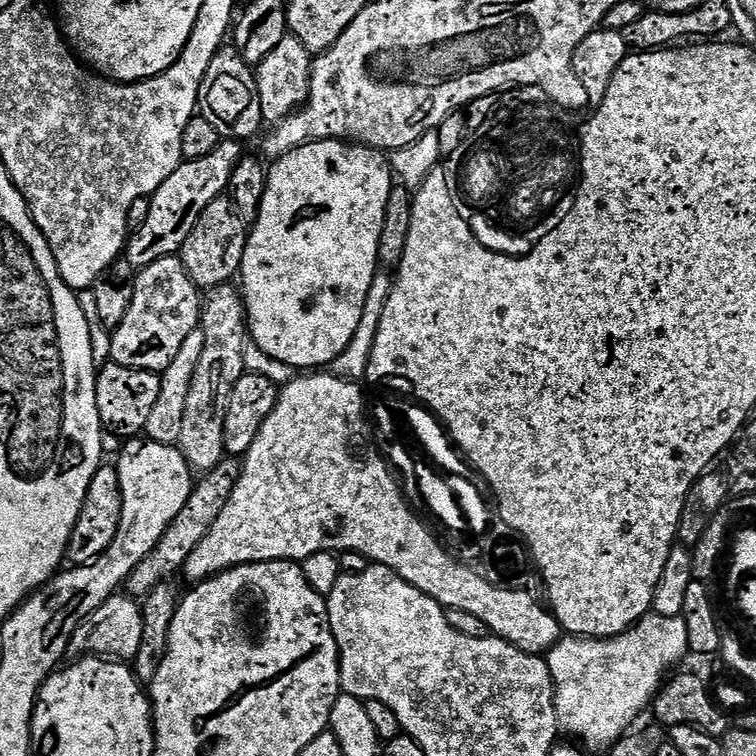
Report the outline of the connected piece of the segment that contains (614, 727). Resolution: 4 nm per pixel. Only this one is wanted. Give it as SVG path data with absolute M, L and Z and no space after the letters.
M649 614L643 616L639 622L633 628L628 628L622 634L617 636L605 636L603 638L589 638L586 636L574 636L571 634L565 635L561 640L553 646L550 651L546 654L546 659L548 662L548 669L552 675L552 681L556 687L556 717L560 723L561 729L565 733L569 732L572 736L577 736L581 740L579 743L583 745L585 749L593 748L594 751L600 752L603 750L610 750L615 746L615 744L620 743L620 739L625 736L625 734L633 727L632 724L640 716L640 711L644 707L651 705L653 703L654 697L657 692L660 691L662 685L665 683L666 675L664 676L664 671L667 670L671 664L676 664L679 662L683 656L687 657L689 655L688 651L688 639L686 638L686 622L683 616L675 616L674 618L666 618L665 616L657 616L655 614Z

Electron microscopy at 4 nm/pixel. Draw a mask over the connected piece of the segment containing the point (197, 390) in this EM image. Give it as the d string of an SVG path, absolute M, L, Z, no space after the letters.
M229 282L203 293L198 331L202 334L202 358L198 361L198 370L194 370L194 382L190 382L190 395L186 398L186 411L182 413L182 434L178 434L178 447L193 473L205 474L218 467L220 460L226 456L226 410L238 378L245 374L244 347L250 343L244 298L235 283Z

